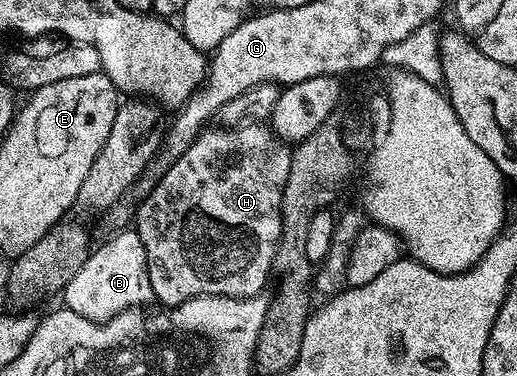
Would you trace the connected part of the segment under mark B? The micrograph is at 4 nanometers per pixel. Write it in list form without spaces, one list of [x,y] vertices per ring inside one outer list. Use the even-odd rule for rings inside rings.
[[[133,227],[115,233],[103,246],[92,248],[85,263],[67,286],[61,290],[62,304],[90,321],[108,321],[126,309],[147,307],[155,301],[153,283],[149,283],[149,267],[145,243]]]

